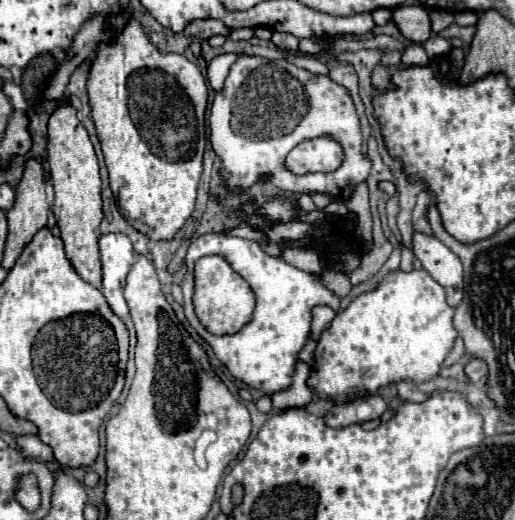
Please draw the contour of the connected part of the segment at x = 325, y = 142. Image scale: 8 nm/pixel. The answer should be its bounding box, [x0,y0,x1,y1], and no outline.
[285,137,345,175]

